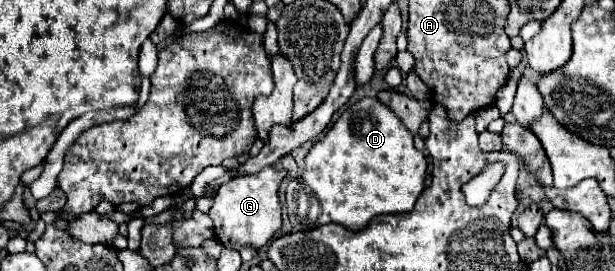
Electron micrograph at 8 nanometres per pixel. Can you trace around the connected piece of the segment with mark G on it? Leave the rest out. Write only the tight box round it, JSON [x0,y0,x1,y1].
[209,166,283,250]

